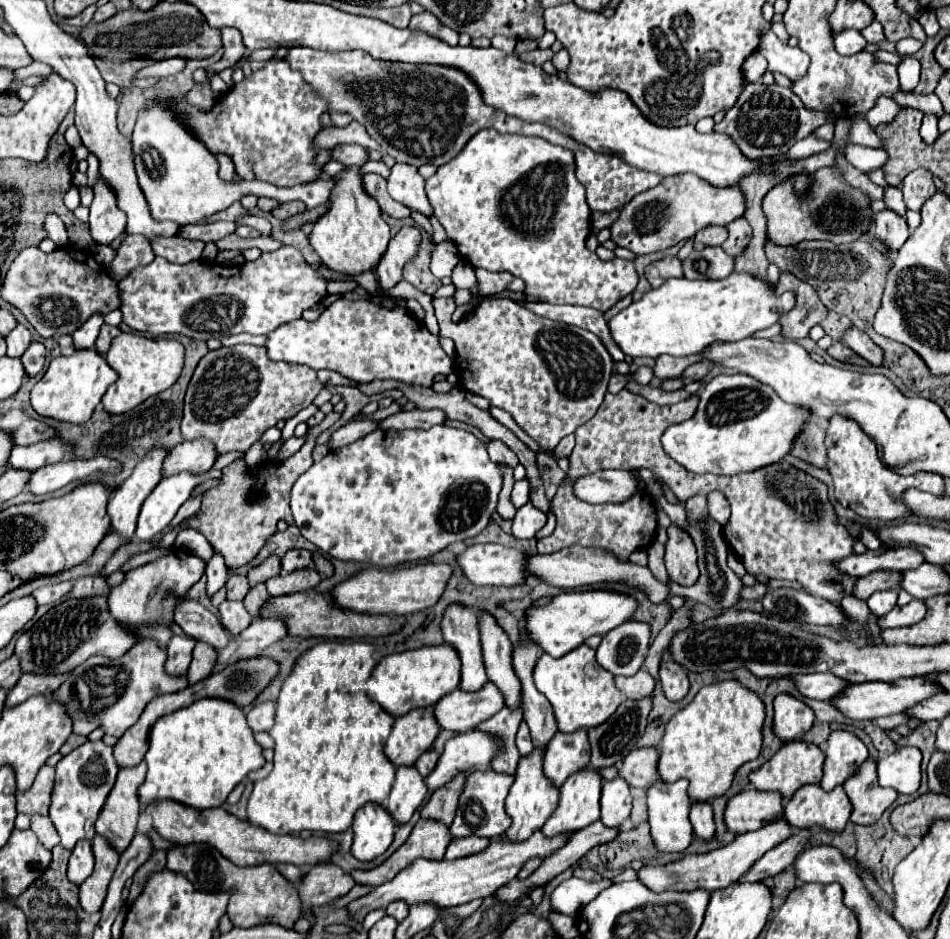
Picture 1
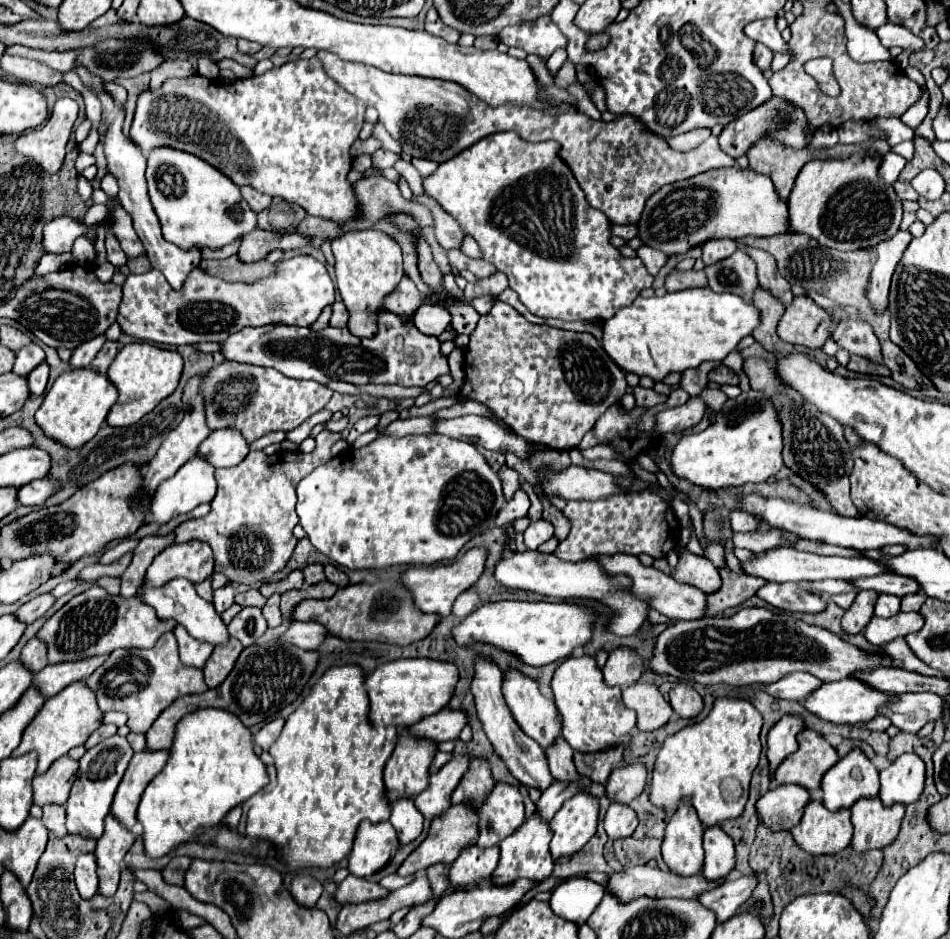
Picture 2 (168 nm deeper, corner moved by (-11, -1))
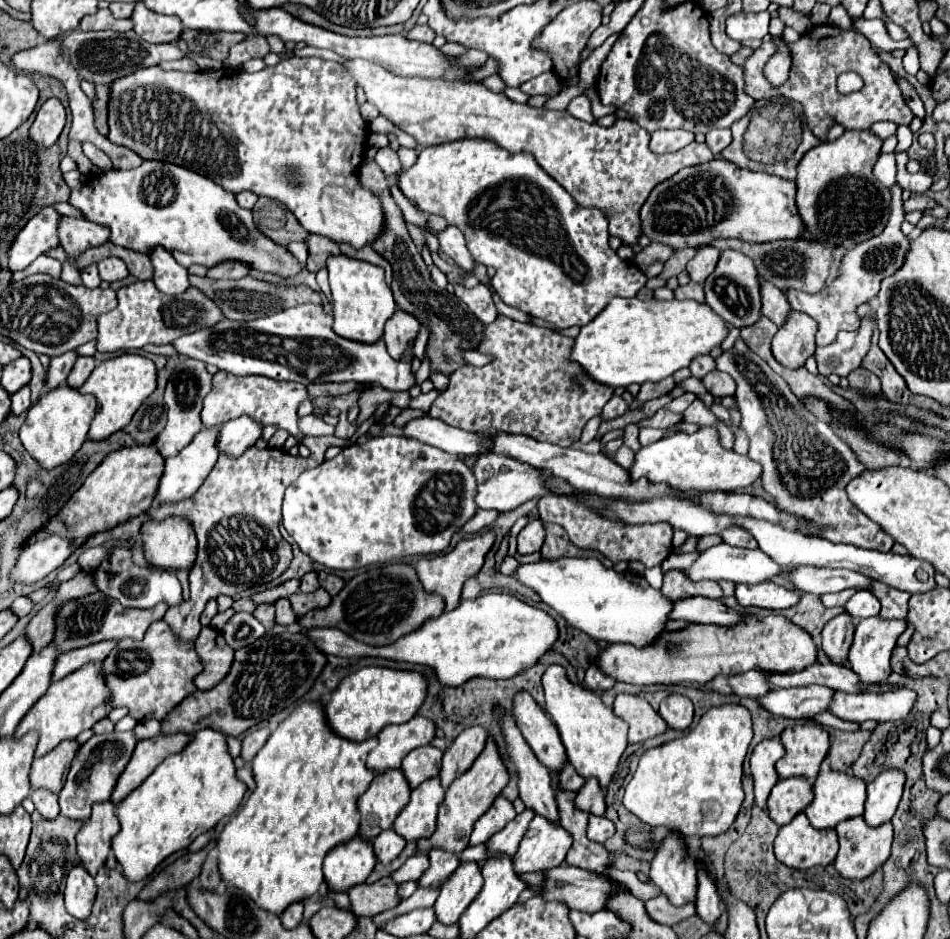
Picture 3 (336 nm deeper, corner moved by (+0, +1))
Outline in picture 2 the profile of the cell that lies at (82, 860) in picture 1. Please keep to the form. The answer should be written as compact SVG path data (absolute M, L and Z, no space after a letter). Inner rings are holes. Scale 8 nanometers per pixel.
M84 853L82 857L78 857L74 877L76 877L76 887L84 899L92 897L98 891L96 869L98 869L98 863L96 863L94 853Z

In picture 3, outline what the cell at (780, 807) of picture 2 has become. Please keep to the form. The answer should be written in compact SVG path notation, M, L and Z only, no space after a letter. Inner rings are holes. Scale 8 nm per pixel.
M805 777L781 779L769 795L769 815L777 825L787 825L797 813L805 811L813 801L813 783Z

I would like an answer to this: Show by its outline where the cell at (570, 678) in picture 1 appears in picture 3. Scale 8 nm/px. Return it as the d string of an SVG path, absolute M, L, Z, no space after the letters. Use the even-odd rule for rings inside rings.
M551 665L545 671L543 689L547 697L547 713L559 729L569 763L583 779L595 777L601 789L607 789L627 747L627 727L623 719L617 719L617 715L613 715L613 709L605 707L597 693L567 681L565 669L561 665Z

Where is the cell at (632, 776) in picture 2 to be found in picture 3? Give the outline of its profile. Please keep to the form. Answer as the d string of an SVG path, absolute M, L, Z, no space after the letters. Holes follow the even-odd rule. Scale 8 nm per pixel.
M587 779L585 785L575 795L575 807L579 811L591 813L591 815L603 815L605 813L605 791L599 789L597 779Z

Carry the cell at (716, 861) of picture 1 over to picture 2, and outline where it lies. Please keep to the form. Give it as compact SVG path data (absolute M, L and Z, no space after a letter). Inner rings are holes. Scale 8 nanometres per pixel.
M632 867L620 873L610 875L608 891L616 893L622 901L630 901L632 897L680 897L680 899L696 899L700 893L716 889L722 881L708 881L698 875L682 877L674 871L660 871L658 867Z

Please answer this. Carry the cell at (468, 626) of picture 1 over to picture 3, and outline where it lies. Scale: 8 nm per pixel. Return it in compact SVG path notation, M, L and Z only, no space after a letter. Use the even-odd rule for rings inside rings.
M501 713L501 727L507 739L511 761L515 763L519 771L519 797L525 803L527 809L531 809L535 815L545 817L551 823L559 823L559 811L555 793L551 789L551 777L541 763L537 763L537 757L533 755L531 747L525 743L521 731L515 725L515 719L511 715Z

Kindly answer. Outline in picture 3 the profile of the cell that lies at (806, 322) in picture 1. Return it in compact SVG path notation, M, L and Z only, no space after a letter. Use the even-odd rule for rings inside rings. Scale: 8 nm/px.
M791 311L785 327L781 327L773 337L771 343L773 357L787 369L803 367L817 347L815 333L817 323L809 315Z

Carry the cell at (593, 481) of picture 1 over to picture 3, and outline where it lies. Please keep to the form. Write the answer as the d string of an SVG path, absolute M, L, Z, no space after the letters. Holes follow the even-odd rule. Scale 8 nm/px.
M489 453L483 455L481 459L477 459L471 467L475 479L477 479L477 493L475 493L475 503L479 509L495 509L495 511L511 511L519 505L523 505L525 501L533 499L533 497L541 497L549 491L545 491L545 487L541 487L541 483L537 483L537 469L505 457L505 455L497 455L497 453Z

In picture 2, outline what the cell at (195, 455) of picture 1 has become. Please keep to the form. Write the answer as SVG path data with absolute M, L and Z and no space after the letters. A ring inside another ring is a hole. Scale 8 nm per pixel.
M236 429L212 431L198 447L198 457L206 459L212 467L234 467L248 455L248 443Z

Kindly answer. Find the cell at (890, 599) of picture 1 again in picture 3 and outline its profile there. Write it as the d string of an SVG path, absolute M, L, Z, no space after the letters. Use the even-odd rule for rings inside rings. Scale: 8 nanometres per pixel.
M857 591L847 603L845 603L845 611L851 617L857 619L865 619L865 617L873 617L879 615L879 603L875 595L869 595L869 591Z

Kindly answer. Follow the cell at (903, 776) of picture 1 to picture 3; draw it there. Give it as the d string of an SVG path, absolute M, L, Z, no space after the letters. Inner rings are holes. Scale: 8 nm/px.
M881 771L881 775L867 785L867 801L863 819L869 827L879 827L895 815L901 801L905 775L901 771Z

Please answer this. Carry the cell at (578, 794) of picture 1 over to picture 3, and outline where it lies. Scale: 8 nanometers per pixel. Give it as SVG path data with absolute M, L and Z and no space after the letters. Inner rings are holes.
M533 817L517 853L513 855L513 869L517 873L529 873L559 867L565 861L571 843L573 841L563 827L555 827L541 817Z

